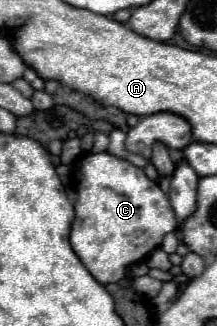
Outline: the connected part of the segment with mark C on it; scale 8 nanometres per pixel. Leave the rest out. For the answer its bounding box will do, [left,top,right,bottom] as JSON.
[71,152,177,284]

